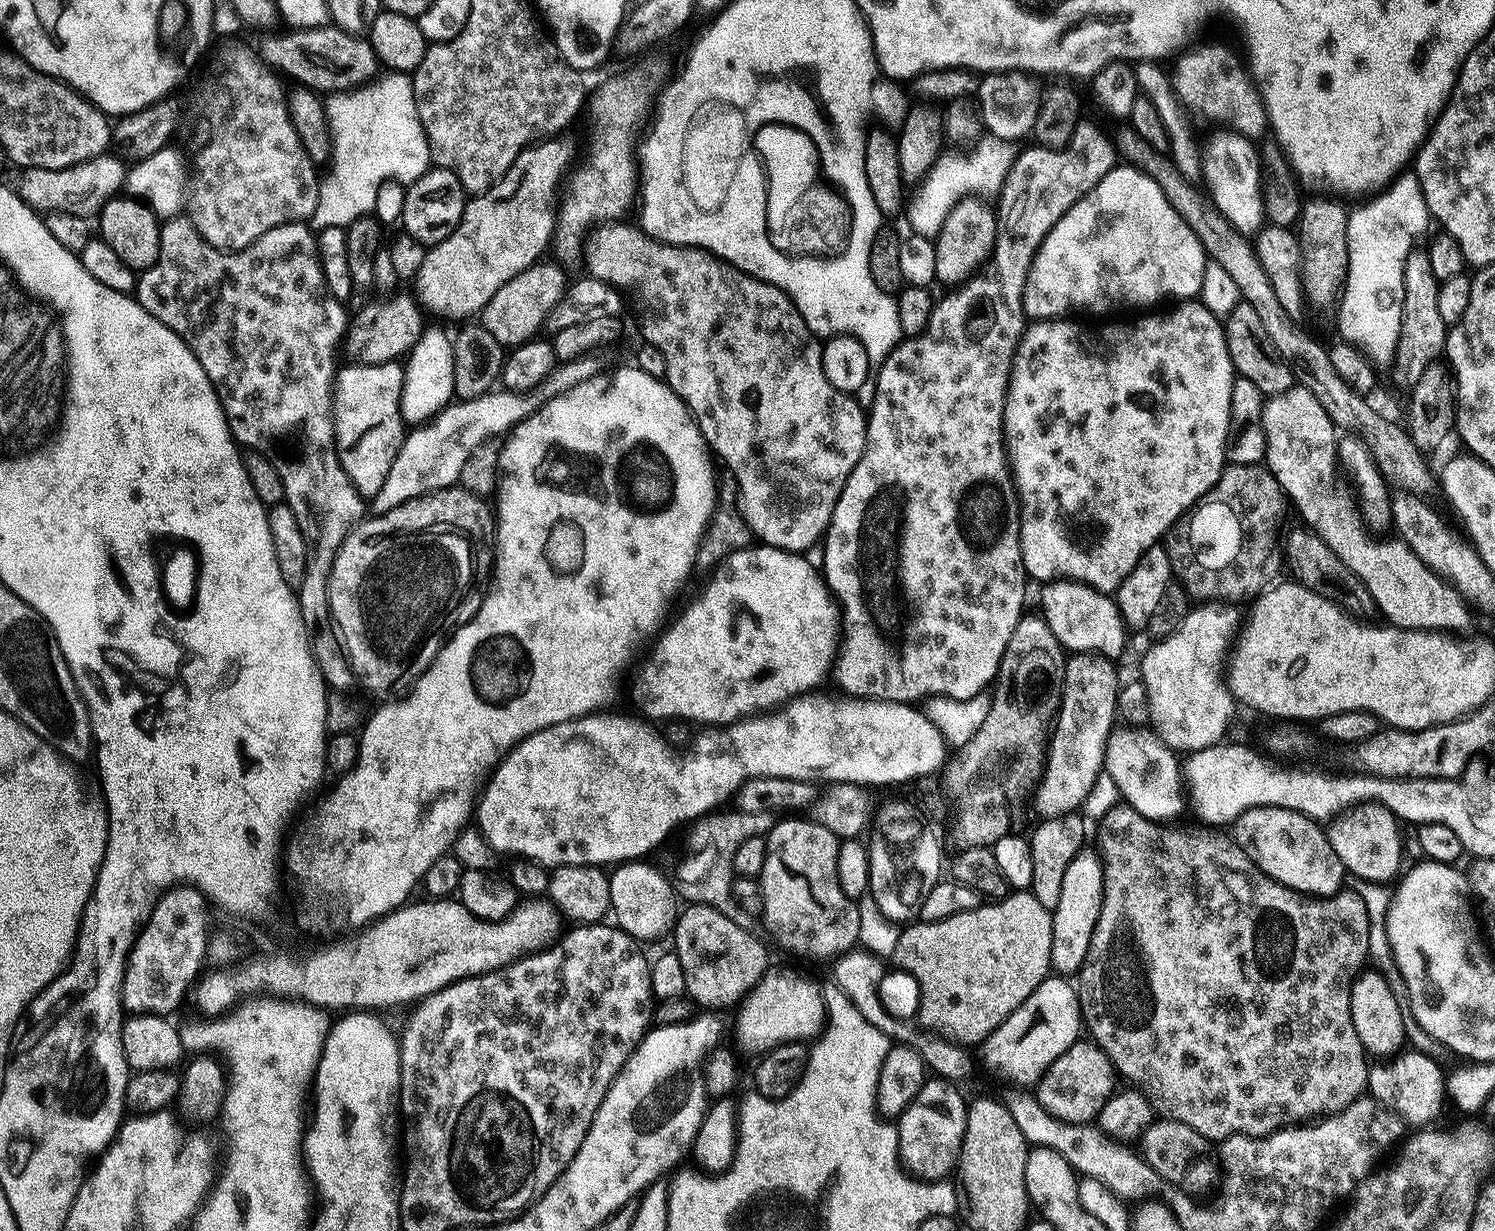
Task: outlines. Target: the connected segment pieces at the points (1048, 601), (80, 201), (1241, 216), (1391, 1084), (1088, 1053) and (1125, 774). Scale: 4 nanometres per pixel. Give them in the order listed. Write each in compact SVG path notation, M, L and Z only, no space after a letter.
M1083 583L1080 588L1059 588L1057 584L1041 588L1044 588L1040 592L1044 621L1065 650L1072 654L1099 654L1104 658L1110 658L1114 652L1119 657L1125 655L1126 646L1120 643L1120 631L1126 625L1111 595L1089 588L1087 583Z
M113 154L96 156L92 160L83 160L80 164L72 164L69 168L26 168L19 174L20 188L18 195L25 204L36 209L37 213L47 214L49 212L66 212L68 214L78 214L89 218L95 217L100 209L117 195L116 192L125 187L126 165Z
M1220 134L1208 144L1208 152L1203 157L1203 183L1208 183L1208 188L1212 191L1212 200L1216 203L1216 208L1221 212L1223 219L1228 222L1240 234L1246 232L1256 232L1263 224L1266 224L1266 211L1264 207L1264 192L1262 191L1262 180L1260 184L1260 160L1256 157L1256 152L1252 149L1251 141L1245 137L1238 137L1234 134Z
M1397 1051L1391 1057L1393 1060L1390 1060L1391 1058L1373 1059L1368 1071L1367 1091L1381 1104L1396 1109L1409 1121L1410 1119L1432 1120L1440 1112L1440 1092L1442 1096L1440 1068L1435 1064L1437 1061L1427 1056L1425 1052L1407 1051Z
M1081 1038L1071 1044L1040 1077L1034 1088L1036 1101L1057 1120L1065 1120L1067 1124L1086 1124L1095 1121L1100 1115L1102 1106L1114 1095L1117 1087L1116 1076L1112 1073L1112 1064L1108 1056L1096 1044L1087 1044L1087 1039Z
M1113 729L1106 744L1106 752L1102 763L1107 774L1114 782L1117 790L1126 798L1134 798L1132 802L1136 812L1146 819L1165 816L1178 808L1178 804L1186 804L1185 792L1178 790L1176 771L1182 768L1177 753L1168 747L1160 737L1150 740L1142 732Z

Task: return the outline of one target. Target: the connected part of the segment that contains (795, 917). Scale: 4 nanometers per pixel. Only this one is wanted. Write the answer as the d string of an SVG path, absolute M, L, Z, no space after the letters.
M812 818L807 820L784 820L773 823L772 827L766 833L768 841L768 853L766 854L766 866L760 872L758 877L760 889L764 894L764 915L763 923L766 922L776 931L776 936L788 948L793 948L796 952L805 952L808 956L830 956L837 957L839 954L851 951L857 947L860 934L860 914L861 909L856 908L857 901L853 897L848 896L842 890L842 886L838 882L838 850L840 849L840 840L826 826L819 824Z

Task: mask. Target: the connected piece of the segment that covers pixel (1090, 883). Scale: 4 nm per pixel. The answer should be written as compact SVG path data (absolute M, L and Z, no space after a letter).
M1082 850L1066 866L1066 878L1062 878L1062 898L1052 912L1052 962L1057 973L1079 973L1090 950L1090 938L1098 922L1100 907L1104 901L1104 865L1095 851Z

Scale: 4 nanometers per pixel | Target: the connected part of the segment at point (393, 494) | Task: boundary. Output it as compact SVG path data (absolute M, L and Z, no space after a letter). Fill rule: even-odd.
M599 351L587 352L573 360L565 360L552 369L552 375L540 385L538 390L527 394L507 390L493 390L473 400L452 402L441 409L427 423L413 427L405 435L404 445L390 466L390 475L378 494L371 497L370 508L373 513L389 512L419 496L437 492L439 488L451 488L457 483L466 466L469 456L478 448L485 447L491 436L503 437L511 433L516 425L539 409L546 398L560 397L564 392L586 383L605 371L604 360ZM504 432L504 433L503 433Z

